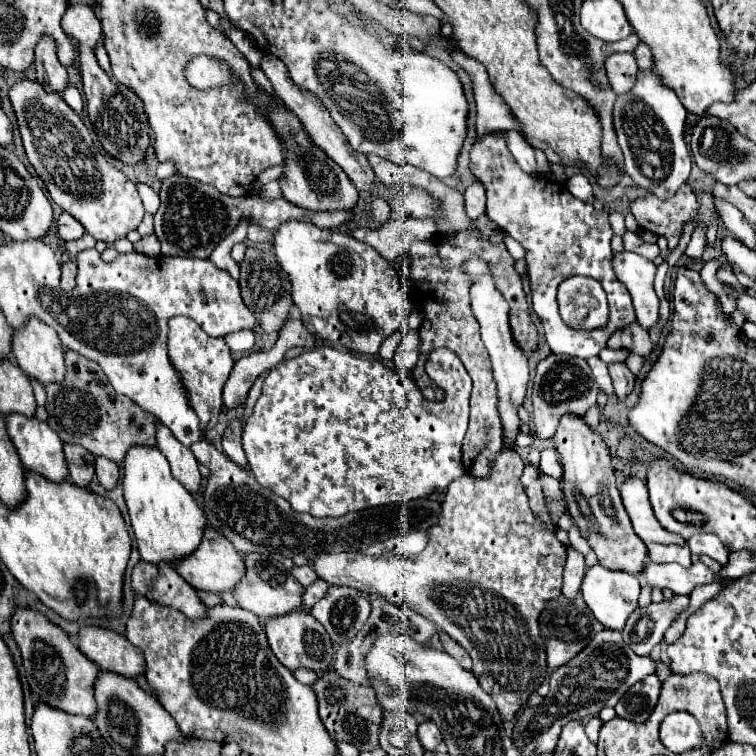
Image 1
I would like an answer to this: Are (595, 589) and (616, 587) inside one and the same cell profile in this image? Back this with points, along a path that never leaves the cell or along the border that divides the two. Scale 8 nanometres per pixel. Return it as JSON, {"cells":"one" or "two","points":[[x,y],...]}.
{"cells":"one","points":[[608,598]]}

